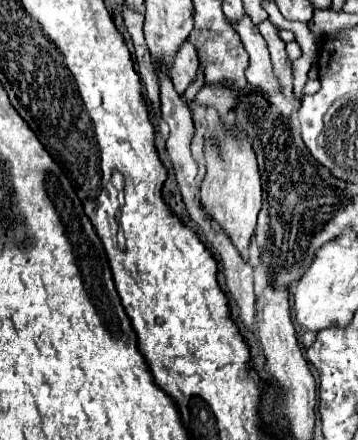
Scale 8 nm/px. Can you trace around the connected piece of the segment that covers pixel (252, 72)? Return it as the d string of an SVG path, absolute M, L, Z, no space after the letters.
M246 17L234 29L238 31L238 35L240 35L240 39L242 39L242 43L250 55L250 65L246 69L248 83L252 87L260 87L262 93L266 93L266 95L280 95L282 93L280 81L274 75L266 41L258 33L256 25L250 21L250 17Z

